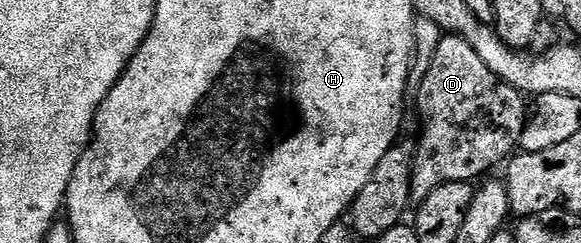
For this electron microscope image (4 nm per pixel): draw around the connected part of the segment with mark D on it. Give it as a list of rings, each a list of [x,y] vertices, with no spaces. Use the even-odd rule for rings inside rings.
[[[447,33],[442,36],[433,55],[432,65],[417,90],[419,115],[423,118],[423,136],[415,147],[415,163],[411,167],[412,204],[423,203],[425,197],[433,193],[433,189],[446,183],[475,181],[478,175],[493,170],[499,162],[502,164],[520,146],[523,129],[529,118],[529,107],[523,104],[524,96],[501,82],[460,35]]]

